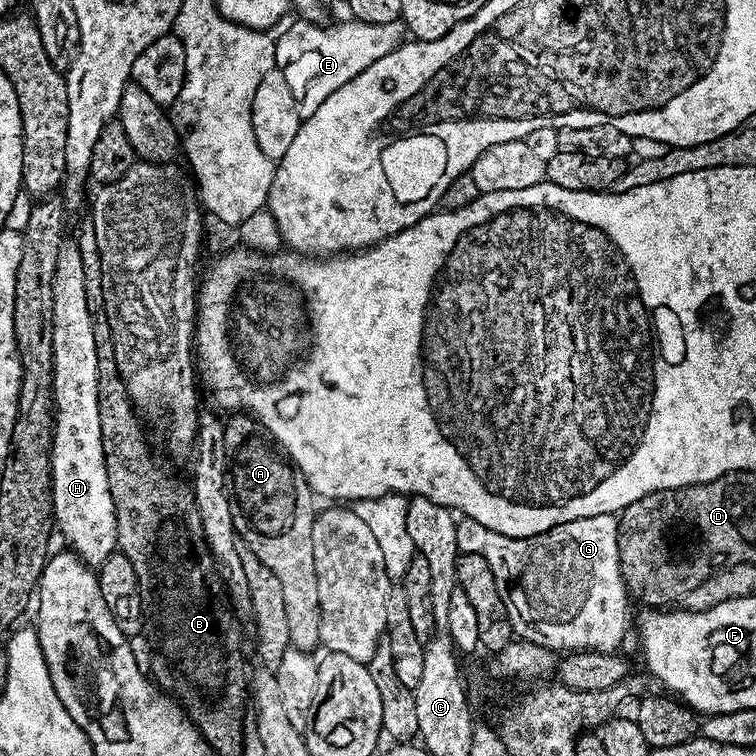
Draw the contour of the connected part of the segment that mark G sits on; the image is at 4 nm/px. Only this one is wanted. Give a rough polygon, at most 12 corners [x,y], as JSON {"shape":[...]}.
{"shape":[[457,519],[513,633],[616,652],[630,627],[619,519],[510,538]]}

